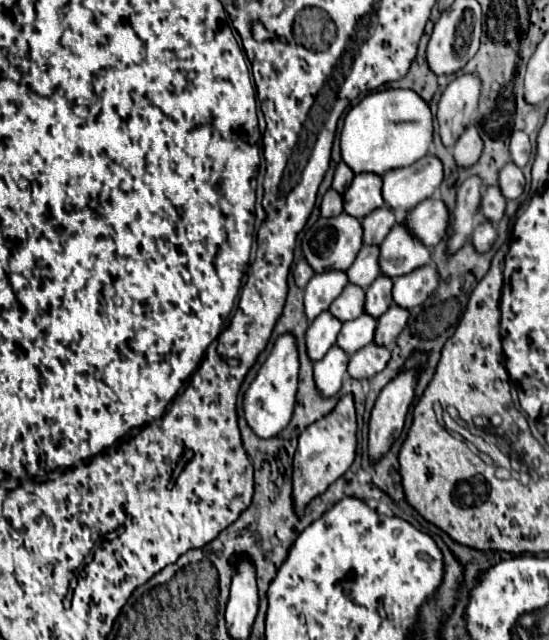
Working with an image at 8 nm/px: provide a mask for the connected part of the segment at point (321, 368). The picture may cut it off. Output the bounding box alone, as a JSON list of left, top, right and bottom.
[313,345,349,397]

